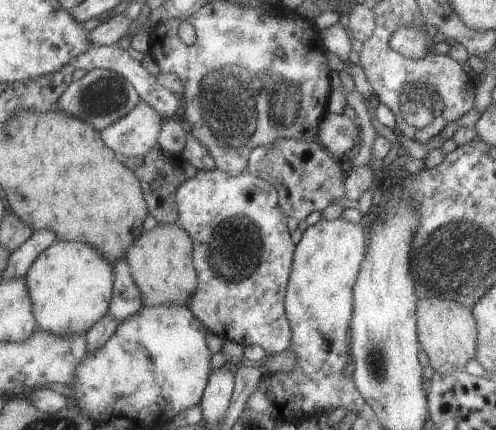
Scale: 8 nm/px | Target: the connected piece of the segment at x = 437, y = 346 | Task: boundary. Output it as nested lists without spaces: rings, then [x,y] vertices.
[[[420,298],[417,302],[417,335],[435,372],[462,371],[467,362],[475,358],[477,322],[473,312],[459,302],[443,298]]]

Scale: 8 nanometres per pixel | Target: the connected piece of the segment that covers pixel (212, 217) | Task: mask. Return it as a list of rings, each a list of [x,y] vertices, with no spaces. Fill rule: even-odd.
[[[218,168],[200,169],[177,190],[178,224],[193,240],[193,263],[197,287],[189,296],[188,306],[210,333],[243,347],[261,346],[267,355],[290,348],[293,332],[285,311],[285,296],[293,269],[296,245],[290,237],[288,217],[279,205],[279,192],[267,180],[246,170],[231,175]]]

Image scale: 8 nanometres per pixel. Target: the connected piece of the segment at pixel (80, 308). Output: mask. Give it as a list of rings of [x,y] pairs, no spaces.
[[[60,240],[38,258],[27,278],[40,328],[73,335],[86,333],[109,312],[116,270],[98,247],[82,241]]]

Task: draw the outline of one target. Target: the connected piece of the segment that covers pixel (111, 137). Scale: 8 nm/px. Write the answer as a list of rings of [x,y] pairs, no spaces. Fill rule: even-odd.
[[[140,101],[124,118],[101,130],[103,141],[123,160],[144,156],[156,144],[163,118],[150,106]]]

